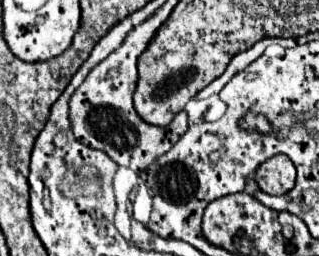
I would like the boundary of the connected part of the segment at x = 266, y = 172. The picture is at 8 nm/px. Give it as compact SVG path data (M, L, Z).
M275 155L257 167L257 185L269 195L285 195L295 185L295 165L287 155Z

